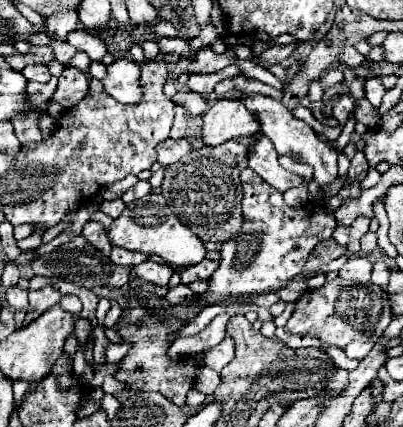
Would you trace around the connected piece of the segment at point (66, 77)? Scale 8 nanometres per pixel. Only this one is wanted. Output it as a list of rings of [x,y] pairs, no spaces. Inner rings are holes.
[[[68,66],[58,78],[58,88],[52,100],[56,100],[62,108],[72,108],[86,94],[88,94],[88,76],[82,70]]]

